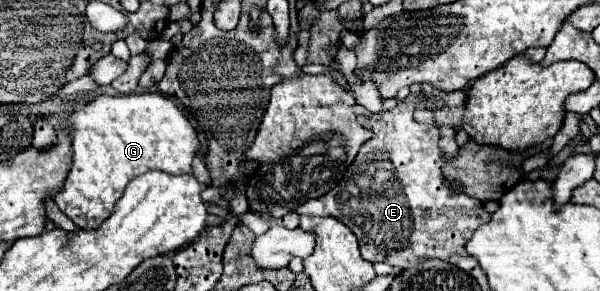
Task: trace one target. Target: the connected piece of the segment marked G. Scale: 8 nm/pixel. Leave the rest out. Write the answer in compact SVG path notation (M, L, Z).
M161 93L101 95L67 119L73 137L73 169L55 203L79 229L97 229L113 213L127 183L141 173L151 169L193 173L191 163L201 147L197 131L175 101Z

